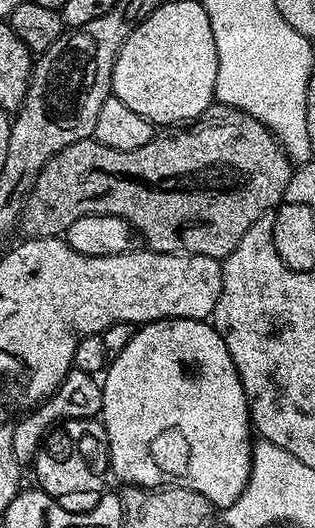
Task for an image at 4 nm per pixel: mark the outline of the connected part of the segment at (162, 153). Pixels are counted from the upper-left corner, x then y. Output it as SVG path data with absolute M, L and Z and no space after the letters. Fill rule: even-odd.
M214 102L210 104L209 109L202 116L197 117L186 128L189 128L186 132L177 132L174 136L158 135L151 142L147 142L147 146L139 146L139 150L127 150L126 152L115 150L111 146L103 146L98 140L92 138L80 140L59 150L43 166L40 174L33 179L33 189L26 196L21 210L20 231L22 233L25 231L24 235L34 240L48 236L64 237L65 233L69 231L69 227L84 216L118 216L133 227L134 233L140 239L141 236L145 239L144 247L150 252L176 252L182 256L210 256L212 260L224 261L225 257L231 254L231 250L235 250L235 246L239 246L239 242L247 234L247 230L251 230L253 223L263 213L274 211L281 204L283 190L287 190L287 182L293 177L295 168L269 128L263 126L263 122L251 118L251 114L238 108Z

